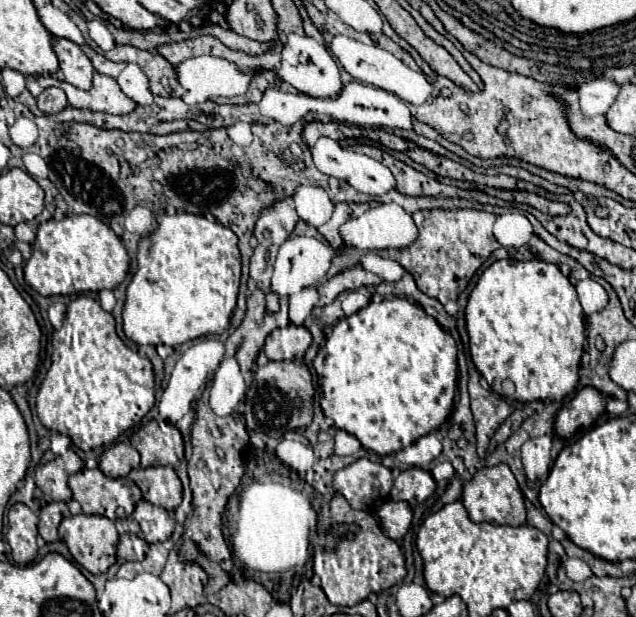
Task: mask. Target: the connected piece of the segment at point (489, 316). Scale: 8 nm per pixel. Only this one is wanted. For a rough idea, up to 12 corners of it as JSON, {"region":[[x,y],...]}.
{"region":[[497,260],[467,302],[473,364],[499,394],[561,402],[585,314],[543,260]]}

